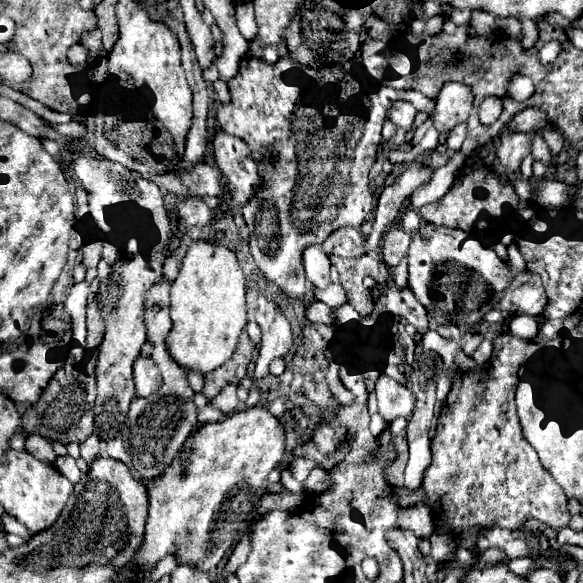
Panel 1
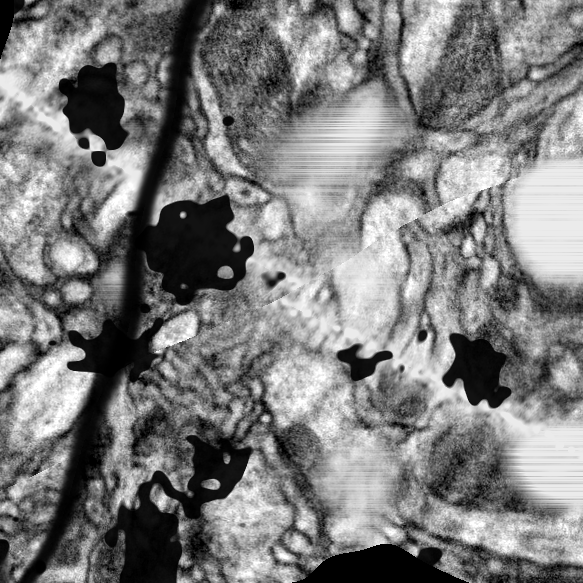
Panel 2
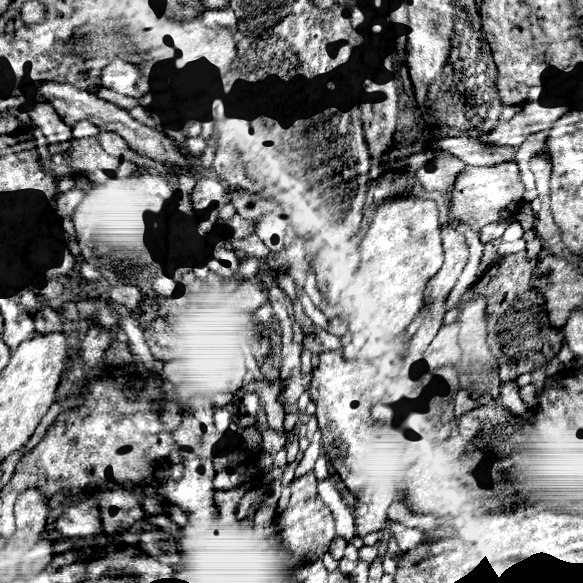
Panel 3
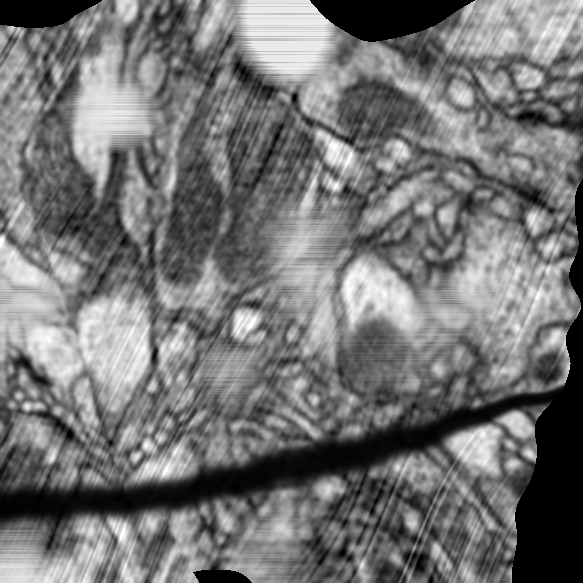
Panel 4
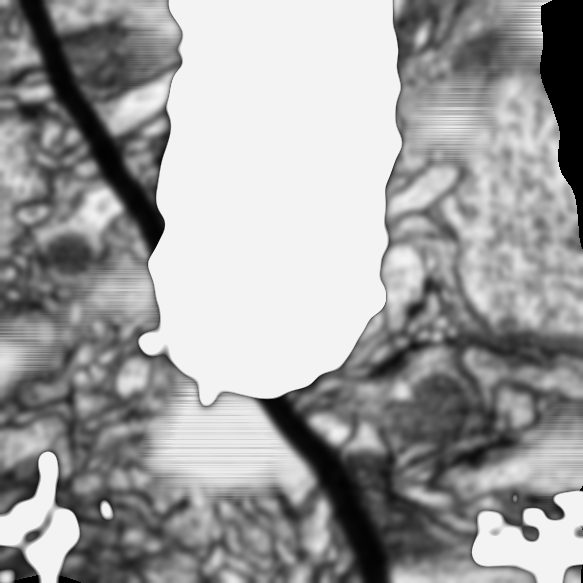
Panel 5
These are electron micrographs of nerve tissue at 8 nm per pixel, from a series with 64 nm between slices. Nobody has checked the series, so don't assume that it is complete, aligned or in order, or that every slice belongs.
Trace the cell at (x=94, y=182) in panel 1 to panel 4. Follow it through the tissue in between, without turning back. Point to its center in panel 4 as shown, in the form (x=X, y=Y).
(x=54, y=355)

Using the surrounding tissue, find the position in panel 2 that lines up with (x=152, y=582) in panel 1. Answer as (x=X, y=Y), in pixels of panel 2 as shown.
(x=403, y=528)

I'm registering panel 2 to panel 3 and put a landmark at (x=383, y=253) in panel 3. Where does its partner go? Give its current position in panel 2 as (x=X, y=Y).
(x=380, y=228)

